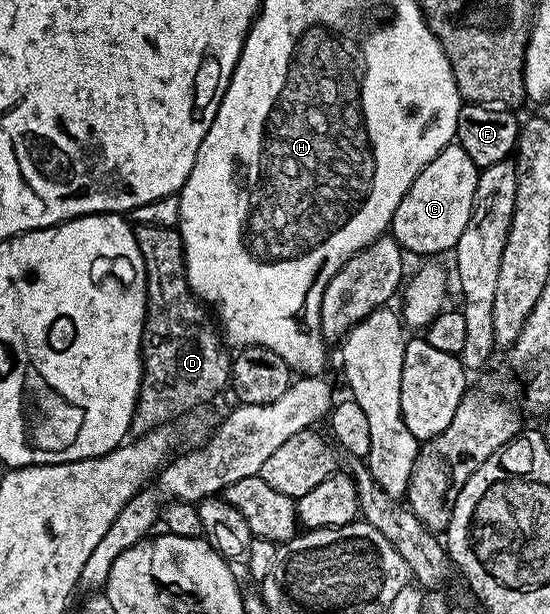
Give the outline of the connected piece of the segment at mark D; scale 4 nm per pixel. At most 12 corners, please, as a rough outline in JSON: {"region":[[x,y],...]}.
{"region":[[134,227],[146,270],[130,435],[230,382],[215,316],[190,290],[181,230]]}

